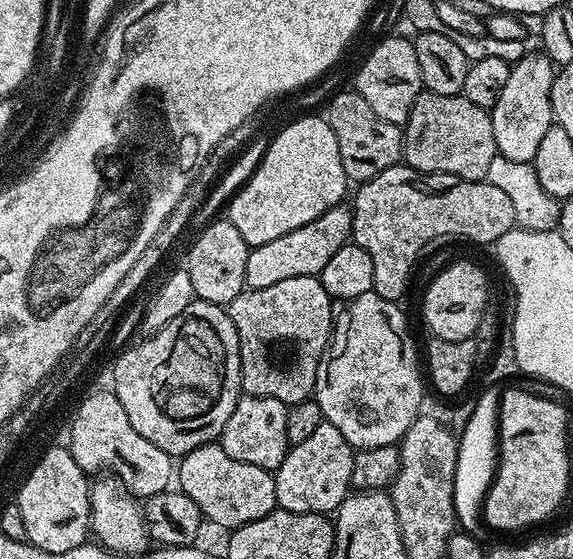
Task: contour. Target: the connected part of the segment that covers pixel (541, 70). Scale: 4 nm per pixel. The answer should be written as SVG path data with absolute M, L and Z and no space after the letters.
M539 50L528 51L526 56L522 56L517 63L511 65L511 73L505 81L505 87L489 110L498 155L513 158L513 162L529 164L534 161L537 146L541 146L541 138L545 138L545 130L553 126L551 91L556 75L556 65Z

